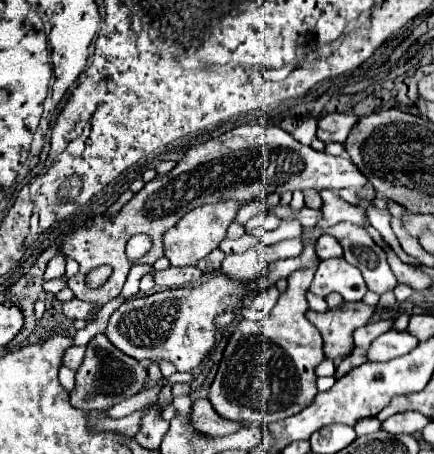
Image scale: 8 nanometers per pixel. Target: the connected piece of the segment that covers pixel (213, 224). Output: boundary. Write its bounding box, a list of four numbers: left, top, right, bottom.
[164,202,242,266]

